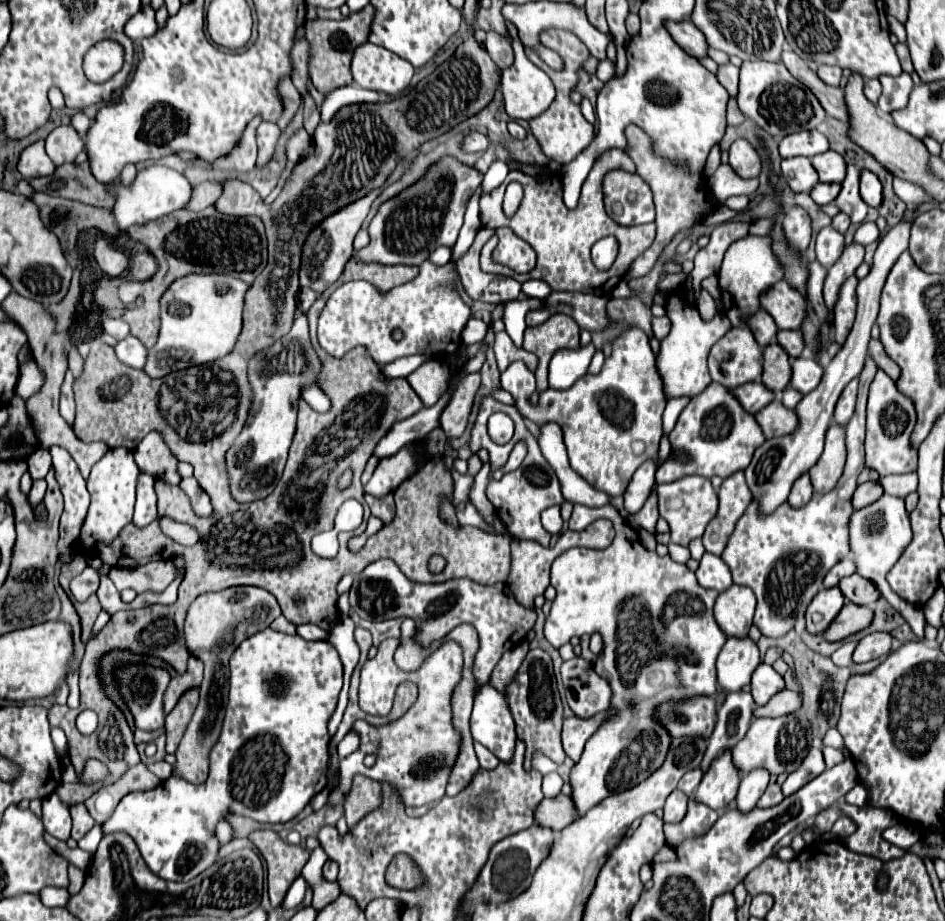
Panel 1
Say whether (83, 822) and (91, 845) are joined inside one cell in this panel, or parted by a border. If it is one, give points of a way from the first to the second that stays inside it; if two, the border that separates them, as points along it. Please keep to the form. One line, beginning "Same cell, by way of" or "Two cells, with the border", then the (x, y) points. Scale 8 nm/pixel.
Two cells, with the border (77, 841), (80, 841), (90, 830), (92, 830), (92, 828), (97, 823)

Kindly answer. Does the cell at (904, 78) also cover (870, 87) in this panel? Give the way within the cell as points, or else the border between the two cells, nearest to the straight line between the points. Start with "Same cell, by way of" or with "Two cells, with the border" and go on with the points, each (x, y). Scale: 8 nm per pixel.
Two cells, with the border (877, 105), (879, 97), (882, 93), (882, 85), (880, 84), (879, 79)

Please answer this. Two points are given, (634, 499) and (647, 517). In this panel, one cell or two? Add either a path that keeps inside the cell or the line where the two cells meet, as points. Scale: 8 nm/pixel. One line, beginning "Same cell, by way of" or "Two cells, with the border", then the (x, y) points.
Two cells, with the border (630, 515), (636, 515), (645, 506), (645, 503), (648, 501), (648, 498), (653, 494), (653, 491), (655, 491)

